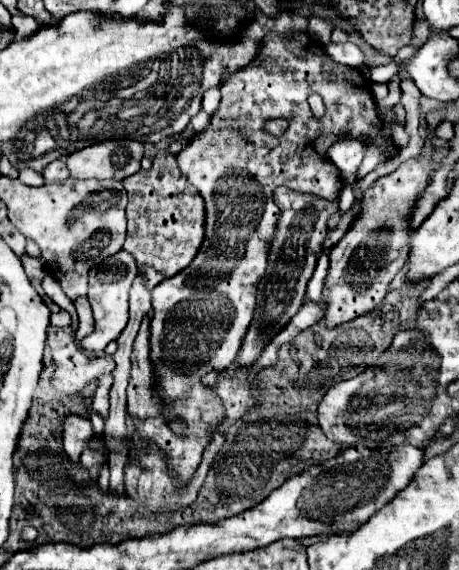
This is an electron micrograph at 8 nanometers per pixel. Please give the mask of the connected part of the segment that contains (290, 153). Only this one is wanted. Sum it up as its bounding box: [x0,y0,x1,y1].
[128,32,400,484]

